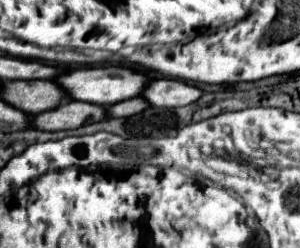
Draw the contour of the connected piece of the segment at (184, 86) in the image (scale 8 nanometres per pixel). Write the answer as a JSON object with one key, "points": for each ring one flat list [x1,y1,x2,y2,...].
{"points":[[160,78,152,80,142,96,150,102,150,106,158,108,178,108,196,102,202,96,202,90,194,84,174,78]]}

